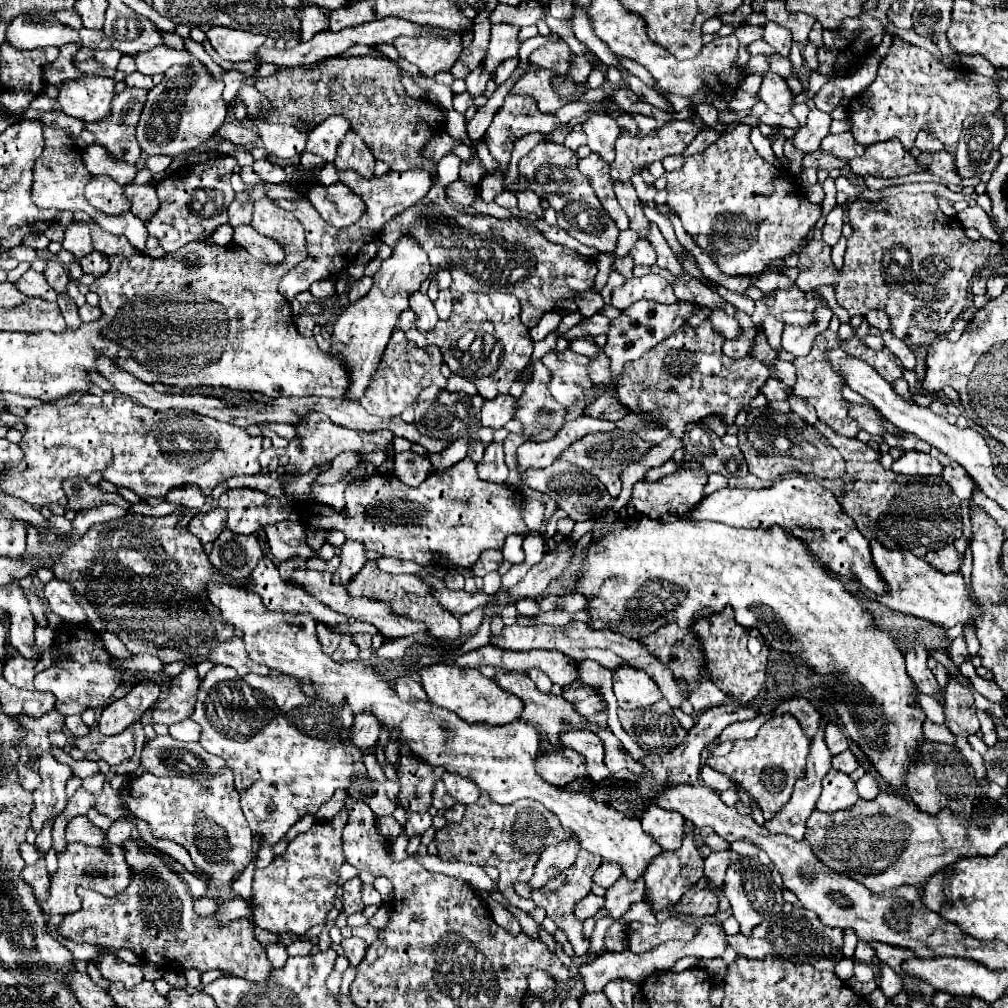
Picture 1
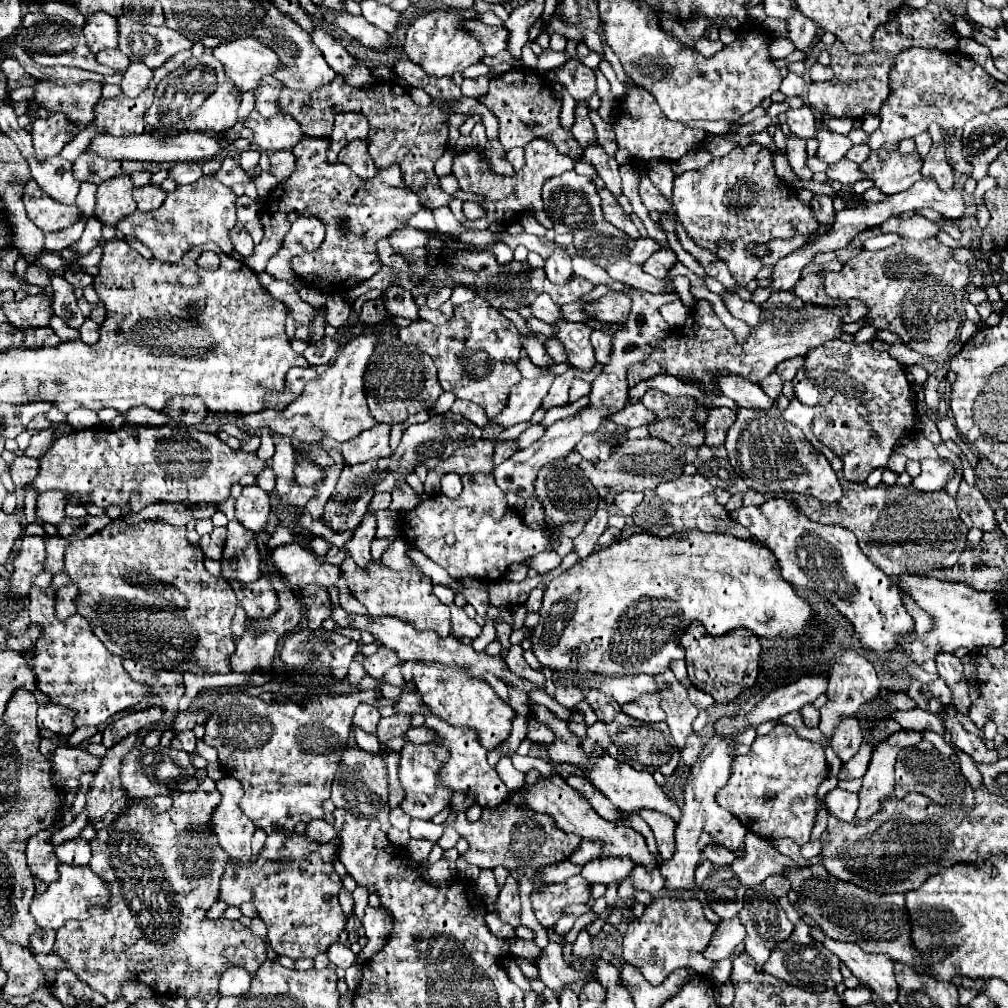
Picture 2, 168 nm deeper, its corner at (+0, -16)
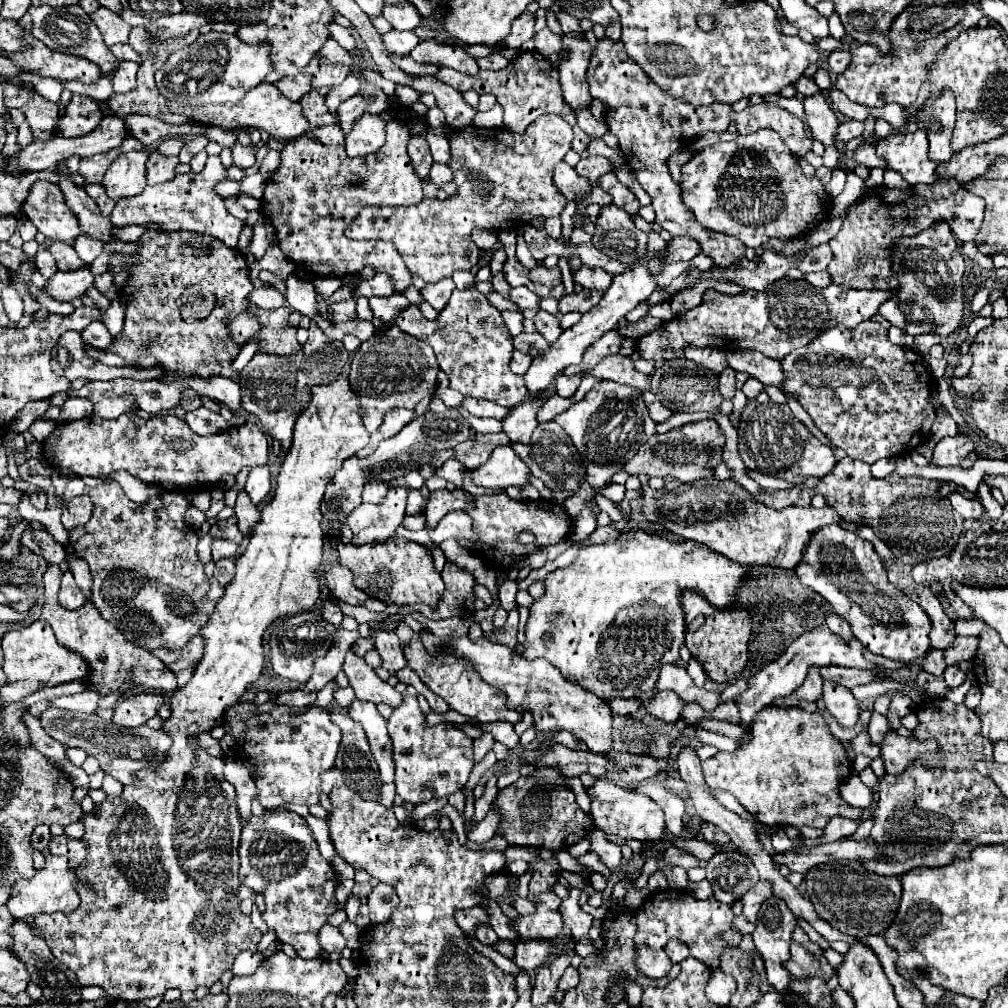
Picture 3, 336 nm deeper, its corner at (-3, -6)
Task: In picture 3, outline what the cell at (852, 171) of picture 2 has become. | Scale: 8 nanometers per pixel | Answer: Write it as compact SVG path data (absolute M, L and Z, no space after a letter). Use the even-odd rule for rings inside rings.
M860 144L860 146L854 150L854 156L852 156L852 158L854 158L856 164L864 164L864 166L868 166L868 168L876 168L876 166L884 168L884 160L876 156L874 146Z

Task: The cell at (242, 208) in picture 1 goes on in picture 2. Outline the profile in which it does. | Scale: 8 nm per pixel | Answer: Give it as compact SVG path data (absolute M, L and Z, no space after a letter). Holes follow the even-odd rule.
M237 224L233 230L231 230L231 240L233 240L233 246L235 250L243 256L243 258L249 258L253 254L253 240L249 236L249 232L243 228L243 224Z

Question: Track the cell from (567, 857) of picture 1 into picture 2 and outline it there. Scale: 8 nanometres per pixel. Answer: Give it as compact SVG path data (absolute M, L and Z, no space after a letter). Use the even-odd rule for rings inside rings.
M615 856L615 858L605 858L605 860L593 860L583 864L581 874L593 884L593 882L603 882L609 884L613 880L623 880L631 868L635 866L633 858L629 856Z

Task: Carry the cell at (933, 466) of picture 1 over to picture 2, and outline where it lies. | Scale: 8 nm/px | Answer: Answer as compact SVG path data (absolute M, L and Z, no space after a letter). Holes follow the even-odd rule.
M923 460L921 462L921 476L913 480L913 486L925 492L941 490L947 482L955 476L955 468L947 460Z

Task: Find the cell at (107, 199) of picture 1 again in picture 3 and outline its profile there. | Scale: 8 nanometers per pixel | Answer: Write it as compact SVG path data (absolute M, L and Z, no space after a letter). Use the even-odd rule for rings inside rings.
M142 150L120 154L104 174L102 186L106 194L114 200L140 194L146 188L146 180L144 180L146 160L148 160L148 152Z

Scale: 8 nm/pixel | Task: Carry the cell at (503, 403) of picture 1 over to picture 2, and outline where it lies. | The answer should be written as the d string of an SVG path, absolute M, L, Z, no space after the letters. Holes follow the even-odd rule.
M543 368L543 376L537 378L537 382L531 380L521 380L519 384L515 384L511 388L509 394L509 402L505 406L505 412L501 412L499 416L495 416L491 422L509 428L515 426L517 422L527 422L531 420L533 412L541 406L543 398L547 396L555 374L549 368Z

